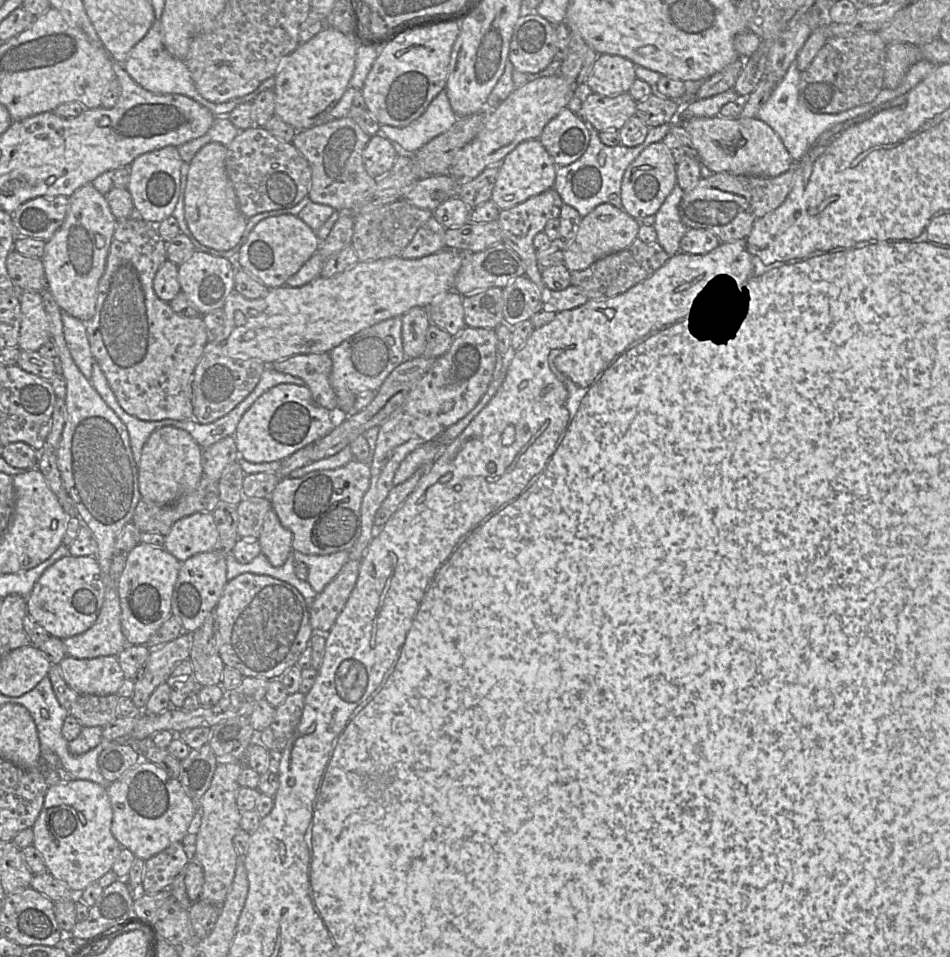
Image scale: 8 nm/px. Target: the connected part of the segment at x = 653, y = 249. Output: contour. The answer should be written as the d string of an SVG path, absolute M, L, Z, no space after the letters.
M637 237L627 248L600 258L584 270L572 271L570 282L571 285L580 287L589 300L607 299L617 296L647 279L669 258L668 253L657 241L645 243Z

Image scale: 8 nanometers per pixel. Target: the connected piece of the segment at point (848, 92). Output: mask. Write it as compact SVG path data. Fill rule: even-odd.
M877 32L830 38L800 75L800 100L815 113L840 113L872 103L884 88L887 46Z

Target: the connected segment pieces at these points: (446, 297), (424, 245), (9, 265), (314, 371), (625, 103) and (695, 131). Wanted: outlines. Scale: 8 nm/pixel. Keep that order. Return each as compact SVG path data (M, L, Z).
M449 291L433 300L427 307L430 322L456 336L466 327L462 299L456 291Z
M433 215L419 227L400 256L405 259L421 258L445 249L445 231L446 228Z
M12 250L7 256L6 268L17 291L40 293L48 289L40 258L27 257Z
M329 353L298 354L267 366L302 379L315 403L330 411L336 409L337 398L330 384L332 360Z
M585 92L585 99L577 114L588 120L598 132L619 130L636 114L636 105L637 101L628 92L613 96Z
M691 117L681 124L690 134L700 164L713 173L777 177L794 167L794 161L779 135L758 117Z

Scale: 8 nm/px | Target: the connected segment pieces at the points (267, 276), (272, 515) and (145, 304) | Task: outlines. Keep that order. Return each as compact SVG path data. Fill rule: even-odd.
M298 216L268 217L252 229L240 248L235 263L266 287L277 288L284 286L287 279L299 271L317 252L319 245L315 232Z
M273 508L265 515L258 537L261 552L273 566L282 566L292 553L292 533L285 528Z
M132 216L118 219L113 233L104 273L97 289L93 317L84 322L94 360L122 409L143 421L193 419L192 380L210 336L202 316L184 317L175 313L154 292L153 279L167 260L166 242L153 223Z

